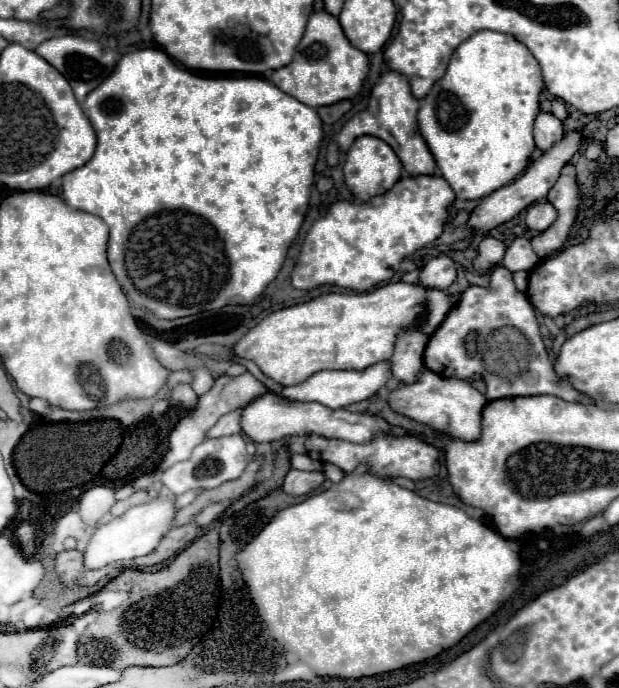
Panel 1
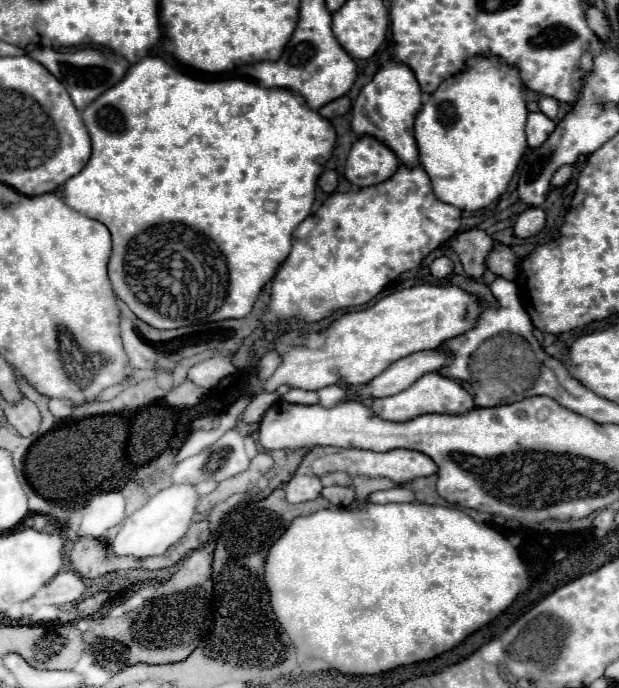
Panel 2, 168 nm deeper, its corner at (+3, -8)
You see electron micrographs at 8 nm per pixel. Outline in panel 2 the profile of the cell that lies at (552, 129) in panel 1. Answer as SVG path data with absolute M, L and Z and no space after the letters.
M530 112L526 120L526 136L528 136L528 146L538 148L544 144L544 140L552 134L556 124L542 112Z

